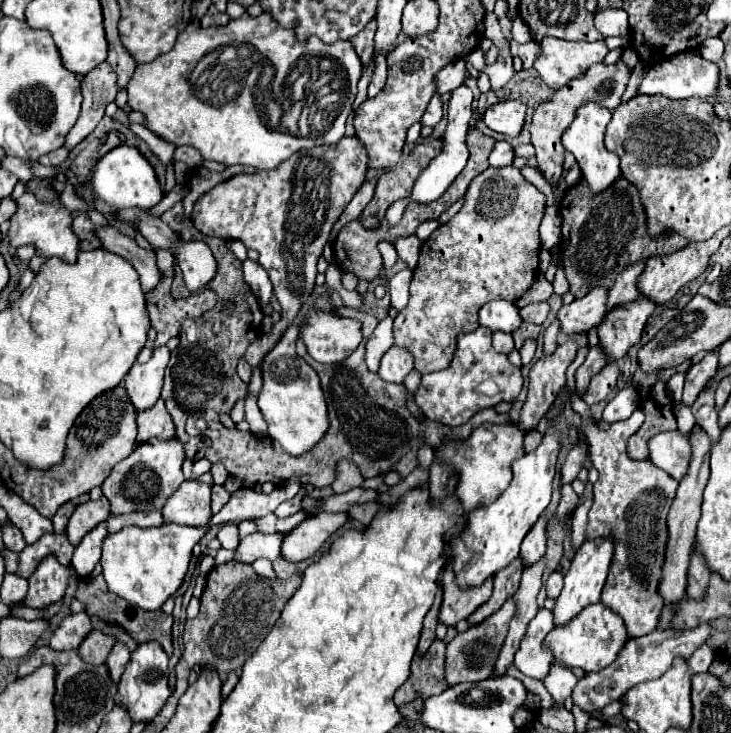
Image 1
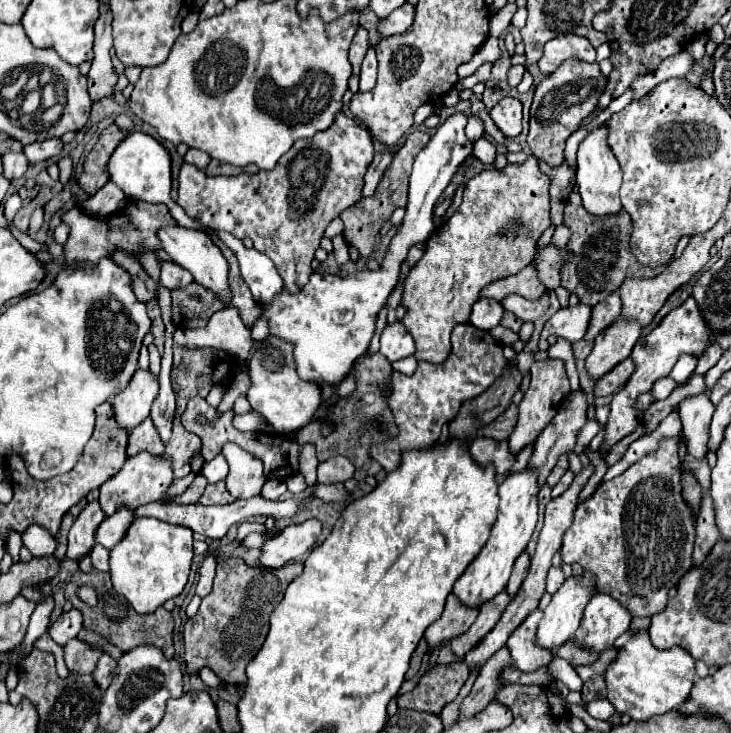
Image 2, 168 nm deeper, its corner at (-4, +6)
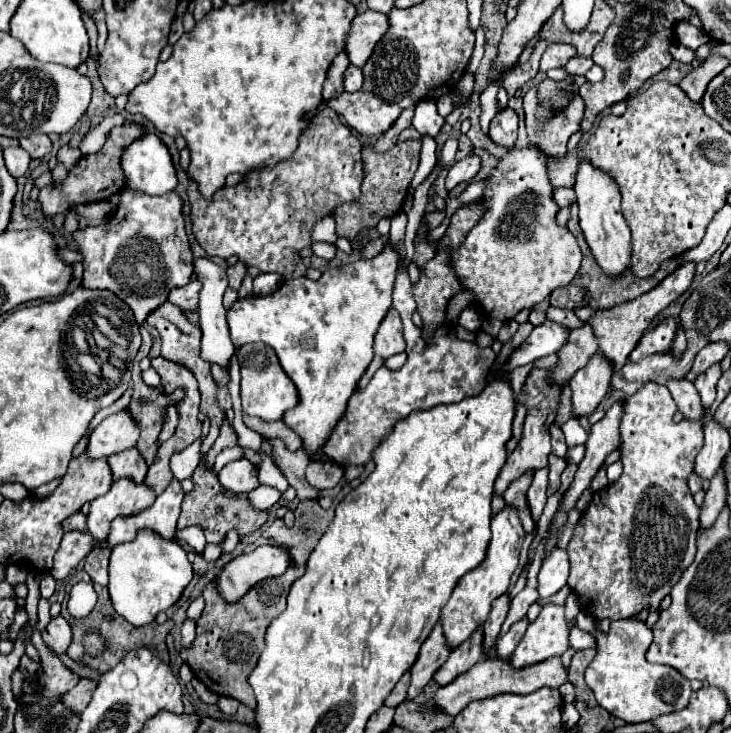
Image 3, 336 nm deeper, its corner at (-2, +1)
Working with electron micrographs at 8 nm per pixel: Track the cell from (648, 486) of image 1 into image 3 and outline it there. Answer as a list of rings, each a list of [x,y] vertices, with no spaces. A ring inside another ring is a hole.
[[[648,382],[634,396],[626,398],[624,438],[620,444],[624,472],[616,482],[594,492],[588,510],[574,526],[574,534],[568,544],[568,586],[578,594],[582,608],[594,618],[632,618],[644,608],[658,612],[664,596],[670,594],[672,586],[694,560],[700,508],[694,504],[686,480],[694,468],[694,458],[702,448],[702,422],[682,420],[674,424],[674,414],[676,406],[666,386]]]

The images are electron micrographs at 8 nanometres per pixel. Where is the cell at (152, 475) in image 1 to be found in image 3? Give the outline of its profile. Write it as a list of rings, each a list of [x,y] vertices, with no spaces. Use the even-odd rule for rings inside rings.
[[[120,478],[112,484],[110,492],[92,500],[88,514],[88,530],[98,542],[104,542],[110,532],[110,522],[116,516],[136,514],[156,500],[156,492],[148,484],[136,484],[130,478]]]

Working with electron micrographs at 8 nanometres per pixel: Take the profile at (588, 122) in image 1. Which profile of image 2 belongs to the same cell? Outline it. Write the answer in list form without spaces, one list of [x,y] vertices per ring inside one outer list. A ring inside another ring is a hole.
[[[598,127],[580,143],[576,153],[576,187],[580,191],[584,209],[594,217],[616,215],[622,209],[618,197],[620,185],[622,185],[622,171],[612,149],[606,143],[606,127]]]

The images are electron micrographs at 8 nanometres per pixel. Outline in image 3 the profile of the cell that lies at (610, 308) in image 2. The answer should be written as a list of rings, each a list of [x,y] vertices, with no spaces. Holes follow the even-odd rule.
[[[586,322],[584,326],[580,326],[578,330],[570,332],[570,340],[566,344],[566,348],[562,348],[558,352],[558,368],[552,370],[550,378],[554,382],[558,382],[558,386],[562,386],[564,382],[568,382],[576,370],[584,368],[590,360],[592,354],[598,352],[598,338],[594,336],[594,330],[590,326],[590,322]]]

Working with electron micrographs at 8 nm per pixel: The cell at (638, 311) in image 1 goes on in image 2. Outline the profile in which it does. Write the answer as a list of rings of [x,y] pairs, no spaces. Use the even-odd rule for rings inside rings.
[[[618,319],[604,329],[596,339],[590,355],[586,357],[586,373],[592,381],[598,381],[612,371],[620,361],[630,357],[634,343],[642,335],[640,323]]]

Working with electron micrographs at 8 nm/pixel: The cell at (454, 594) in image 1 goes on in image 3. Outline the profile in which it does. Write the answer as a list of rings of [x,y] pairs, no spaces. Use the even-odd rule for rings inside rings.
[[[438,622],[434,626],[434,630],[430,632],[430,636],[426,638],[426,642],[420,648],[418,660],[412,666],[412,684],[408,688],[408,700],[416,698],[416,694],[432,680],[434,672],[446,662],[446,658],[450,656],[452,648],[446,644],[446,636],[442,630],[442,622]]]

